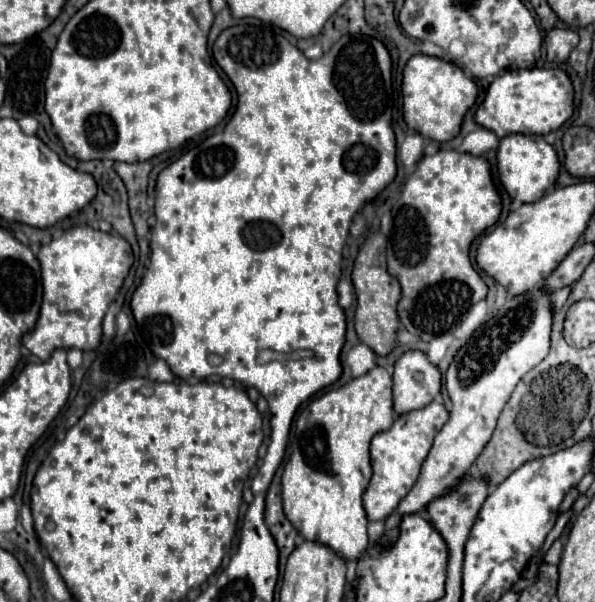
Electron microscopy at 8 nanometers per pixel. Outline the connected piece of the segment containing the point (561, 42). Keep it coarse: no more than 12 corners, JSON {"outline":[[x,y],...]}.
{"outline":[[551,30],[545,38],[547,60],[565,62],[577,46],[573,30]]}

